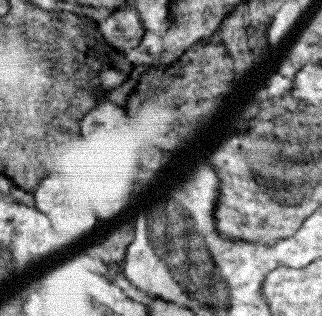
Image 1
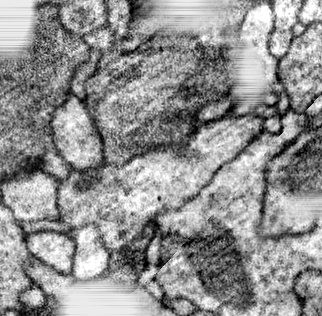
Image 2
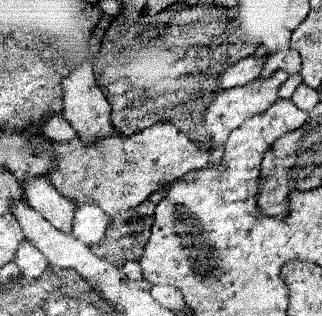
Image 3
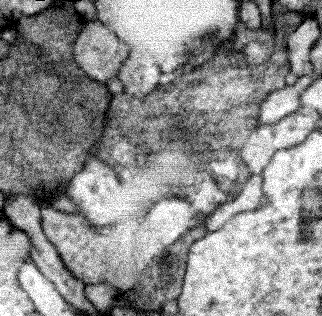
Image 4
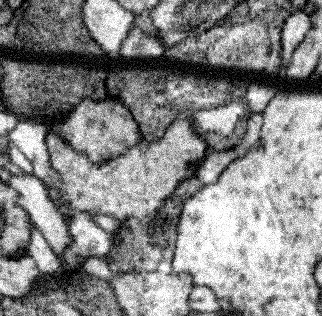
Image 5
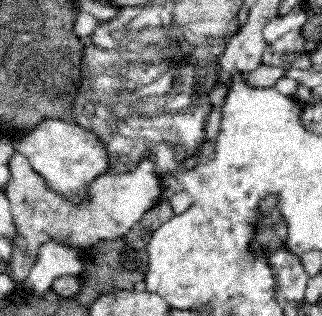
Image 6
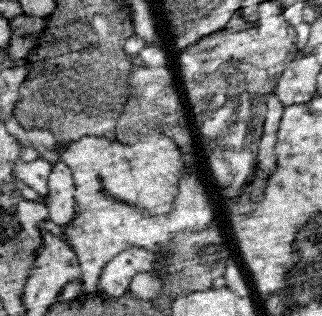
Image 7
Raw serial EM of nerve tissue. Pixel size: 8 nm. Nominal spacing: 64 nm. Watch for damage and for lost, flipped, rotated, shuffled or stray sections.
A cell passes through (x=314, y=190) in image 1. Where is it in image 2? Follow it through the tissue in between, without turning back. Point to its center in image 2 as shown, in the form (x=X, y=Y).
(x=310, y=173)

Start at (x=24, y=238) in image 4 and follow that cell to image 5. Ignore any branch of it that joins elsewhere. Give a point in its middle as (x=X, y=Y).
(x=17, y=157)

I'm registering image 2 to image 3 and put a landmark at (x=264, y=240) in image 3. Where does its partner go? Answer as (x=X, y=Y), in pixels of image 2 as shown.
(x=283, y=248)

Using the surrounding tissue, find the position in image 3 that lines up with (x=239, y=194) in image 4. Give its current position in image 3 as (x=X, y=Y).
(x=208, y=158)

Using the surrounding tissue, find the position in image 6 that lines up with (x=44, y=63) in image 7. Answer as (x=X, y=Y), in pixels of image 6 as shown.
(x=0, y=46)

